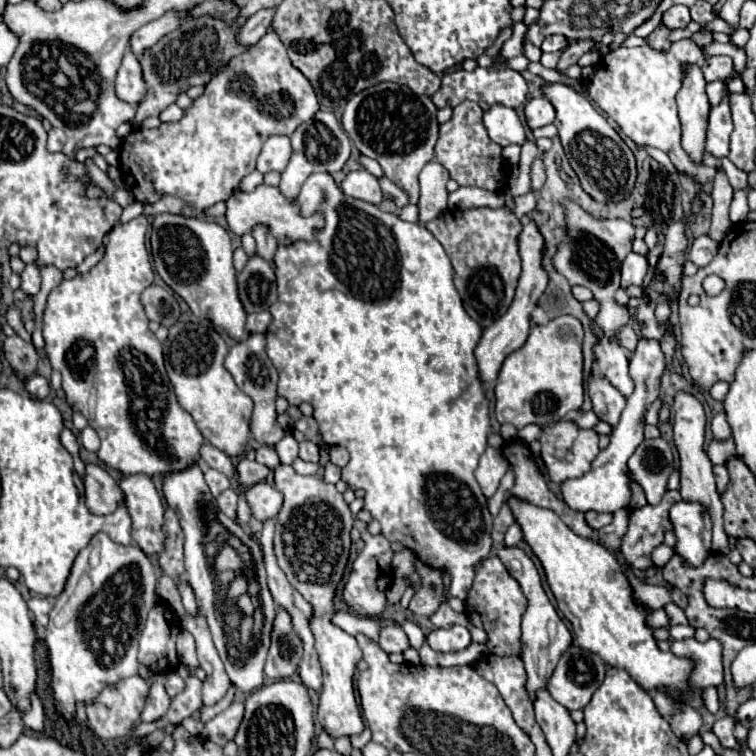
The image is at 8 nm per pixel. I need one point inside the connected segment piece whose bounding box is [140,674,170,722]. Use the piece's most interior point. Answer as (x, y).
(157, 704)

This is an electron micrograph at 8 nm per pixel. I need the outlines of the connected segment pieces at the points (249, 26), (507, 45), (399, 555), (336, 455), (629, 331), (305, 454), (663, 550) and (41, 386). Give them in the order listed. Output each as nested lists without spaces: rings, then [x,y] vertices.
[[[266,8],[266,10],[260,10],[254,16],[250,16],[244,24],[244,30],[238,34],[238,42],[256,44],[268,32],[272,18],[274,18],[274,8]]]
[[[519,26],[513,28],[512,36],[504,42],[500,56],[504,58],[514,58],[523,54],[523,43],[526,39],[526,31]]]
[[[402,550],[402,552],[396,552],[394,554],[394,560],[392,560],[392,568],[394,568],[394,576],[398,578],[404,578],[408,576],[410,572],[414,572],[414,564],[412,564],[412,558],[414,554],[410,550]]]
[[[332,446],[330,448],[330,462],[332,464],[336,464],[336,466],[346,466],[348,464],[348,452],[346,452],[346,448],[342,448],[342,446]]]
[[[624,326],[622,330],[620,330],[620,344],[624,346],[624,348],[628,348],[628,350],[634,350],[636,348],[636,344],[638,344],[638,334],[634,332],[634,328],[632,326]]]
[[[310,440],[300,442],[300,458],[306,462],[318,462],[318,446]]]
[[[660,544],[654,552],[652,552],[652,562],[654,562],[654,566],[664,566],[670,558],[674,556],[674,550],[670,548],[670,546],[666,546],[666,544]]]
[[[34,374],[34,376],[30,376],[30,378],[24,382],[24,390],[26,390],[32,398],[40,398],[40,400],[42,400],[42,398],[48,396],[48,392],[50,392],[50,384],[48,384],[46,378]]]

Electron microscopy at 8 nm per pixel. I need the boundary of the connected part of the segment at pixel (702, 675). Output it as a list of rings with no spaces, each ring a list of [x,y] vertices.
[[[695,638],[674,641],[670,651],[678,657],[696,660],[696,668],[690,678],[694,688],[704,690],[710,686],[718,688],[724,684],[722,646],[714,638],[710,638],[708,642],[698,642]]]

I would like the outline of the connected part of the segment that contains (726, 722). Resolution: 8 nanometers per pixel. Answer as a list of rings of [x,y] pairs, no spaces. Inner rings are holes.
[[[724,716],[724,718],[716,720],[712,732],[718,736],[722,746],[736,746],[738,744],[738,740],[732,734],[734,732],[734,724],[736,724],[736,720],[732,716]]]

